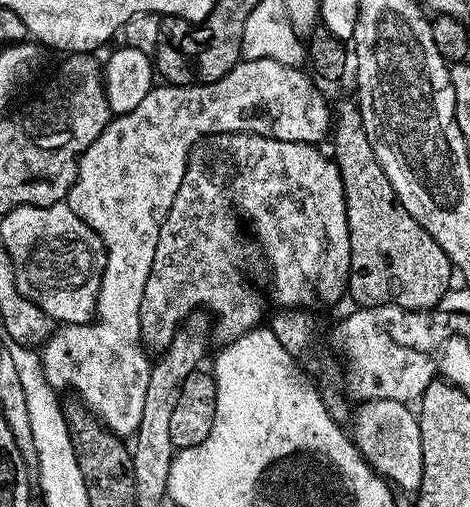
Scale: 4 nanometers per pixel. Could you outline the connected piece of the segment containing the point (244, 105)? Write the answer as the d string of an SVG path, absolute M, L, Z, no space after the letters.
M271 58L242 59L222 80L210 84L162 83L151 89L135 110L122 116L114 115L103 134L99 134L99 138L95 138L95 142L81 153L77 162L77 180L71 186L67 203L73 215L101 235L107 249L101 288L97 291L97 311L90 323L58 327L45 341L40 354L47 382L58 390L70 388L77 392L76 399L116 436L132 437L143 418L151 356L149 360L150 353L141 339L141 303L153 269L161 228L169 217L175 194L179 194L190 152L205 137L224 132L254 132L283 142L320 145L320 140L324 136L326 139L331 132L331 104L329 108L320 90L301 70Z

